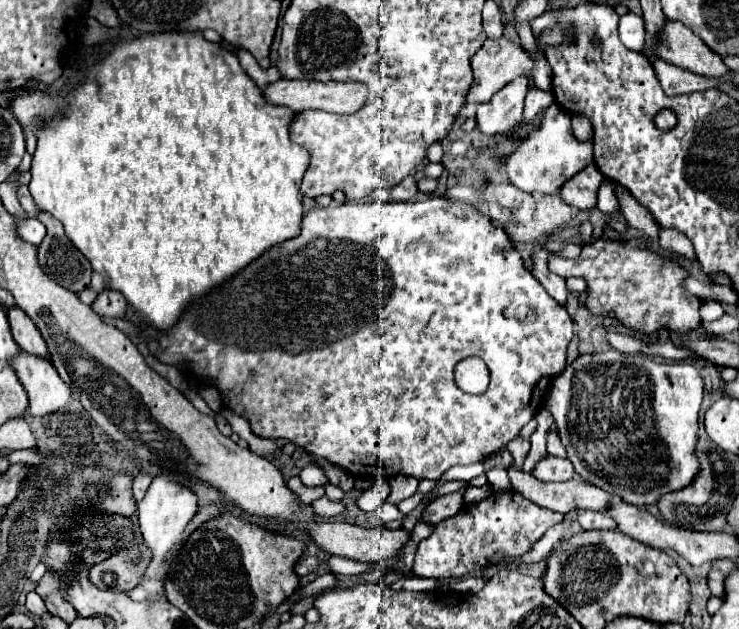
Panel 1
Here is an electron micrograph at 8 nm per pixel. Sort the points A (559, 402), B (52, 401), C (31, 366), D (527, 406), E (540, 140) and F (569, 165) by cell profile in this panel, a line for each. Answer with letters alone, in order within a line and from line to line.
A
B C
D
E F

